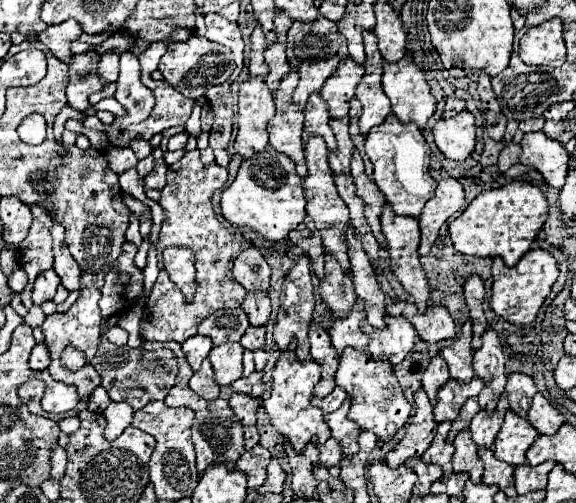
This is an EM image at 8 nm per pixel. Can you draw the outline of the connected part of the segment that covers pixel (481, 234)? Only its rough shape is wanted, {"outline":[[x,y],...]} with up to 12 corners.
{"outline":[[538,186],[478,194],[450,224],[460,254],[516,266],[548,216]]}

